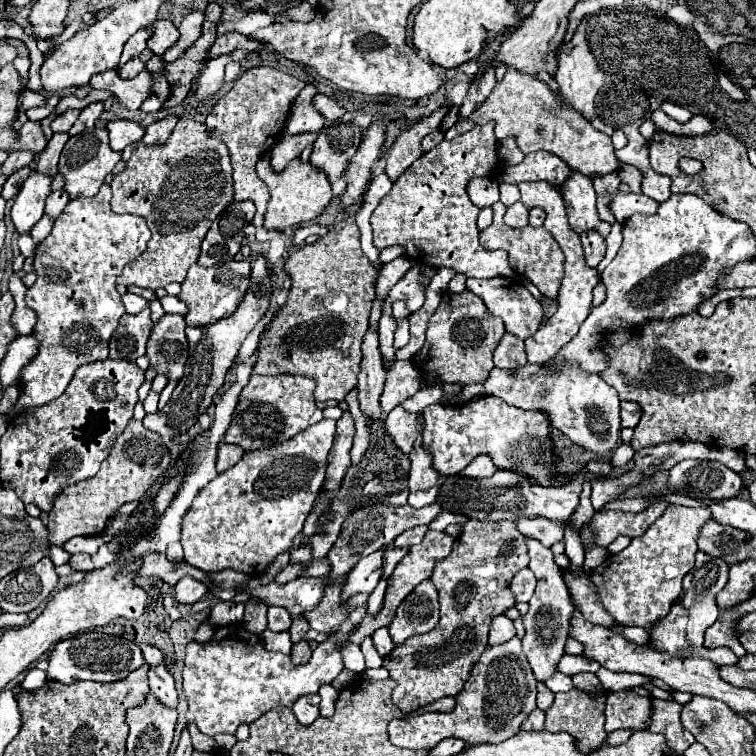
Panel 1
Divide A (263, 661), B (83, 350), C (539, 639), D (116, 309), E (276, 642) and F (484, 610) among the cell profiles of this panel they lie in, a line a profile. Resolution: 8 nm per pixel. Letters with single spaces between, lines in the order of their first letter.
A
B D
C
E
F

